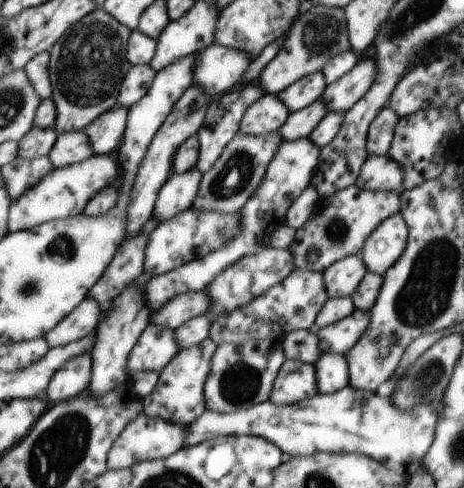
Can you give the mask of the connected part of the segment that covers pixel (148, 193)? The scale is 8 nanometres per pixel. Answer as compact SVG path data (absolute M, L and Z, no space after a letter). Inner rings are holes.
M190 85L188 89L182 93L180 100L176 102L174 109L165 118L164 124L158 129L156 136L153 137L151 144L145 154L144 160L138 169L138 178L135 179L135 185L131 191L131 204L129 205L129 216L126 221L126 238L134 238L140 234L142 226L146 224L146 220L153 214L152 209L160 190L160 187L166 182L166 170L170 170L172 159L178 147L189 137L196 134L196 131L202 126L205 118L208 103L211 101L208 94L202 92L202 86Z

